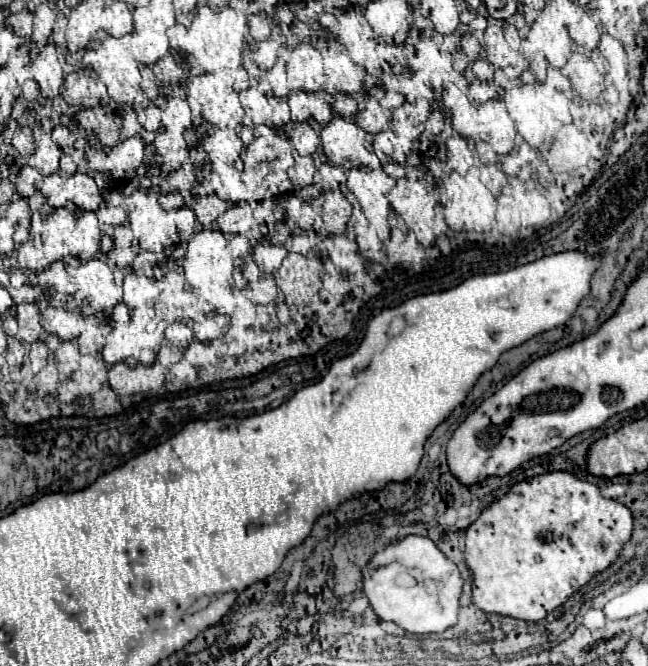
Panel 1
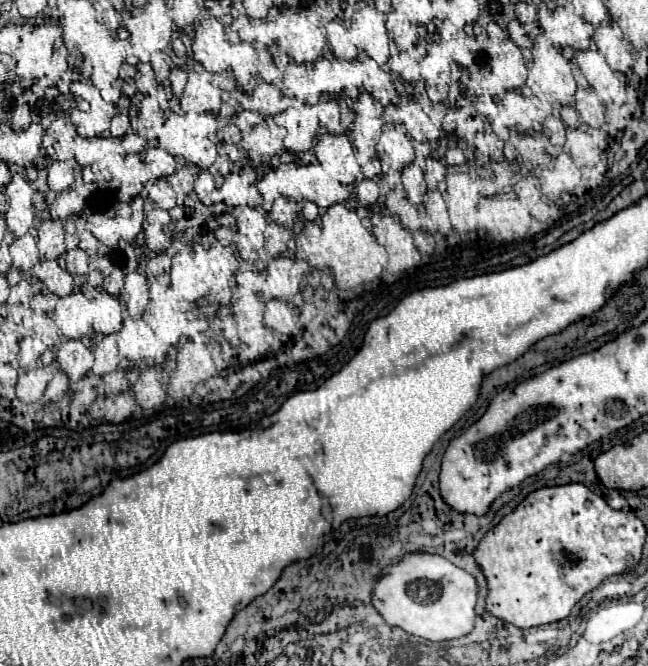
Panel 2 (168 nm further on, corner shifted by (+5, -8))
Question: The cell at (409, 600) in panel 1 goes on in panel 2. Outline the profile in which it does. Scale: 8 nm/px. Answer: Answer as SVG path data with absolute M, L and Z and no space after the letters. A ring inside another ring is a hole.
M410 553L400 563L386 567L372 595L374 607L388 625L396 625L428 641L448 641L468 635L474 629L476 599L476 579L448 559L430 553Z

